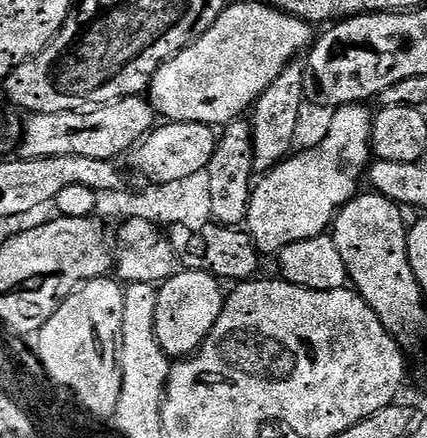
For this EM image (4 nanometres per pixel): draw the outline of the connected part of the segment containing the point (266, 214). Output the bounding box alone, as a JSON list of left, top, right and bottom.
[244,104,372,254]

